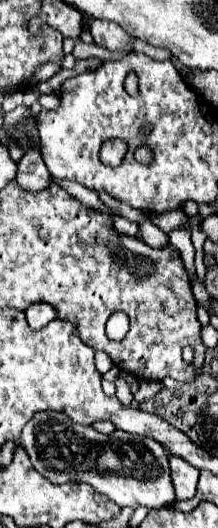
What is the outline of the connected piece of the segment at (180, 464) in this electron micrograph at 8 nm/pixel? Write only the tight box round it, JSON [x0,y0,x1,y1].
[169,457,199,501]

